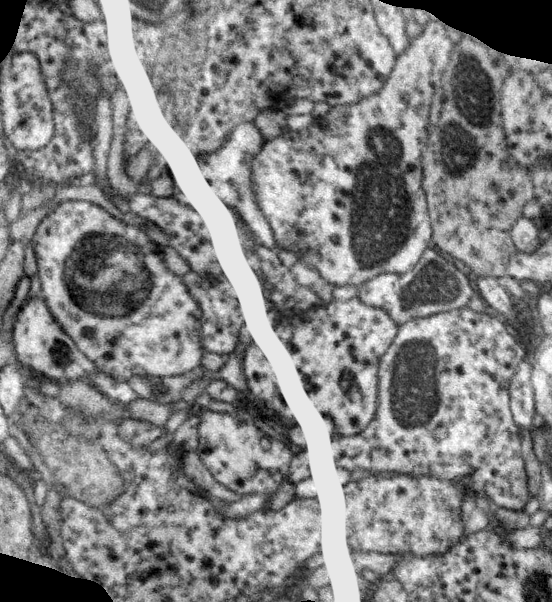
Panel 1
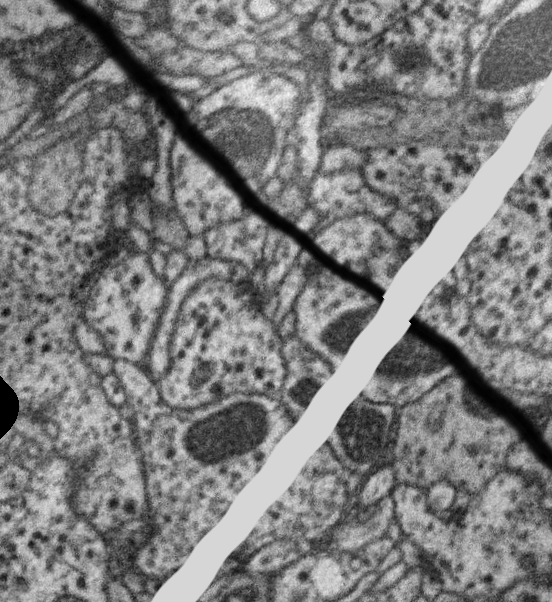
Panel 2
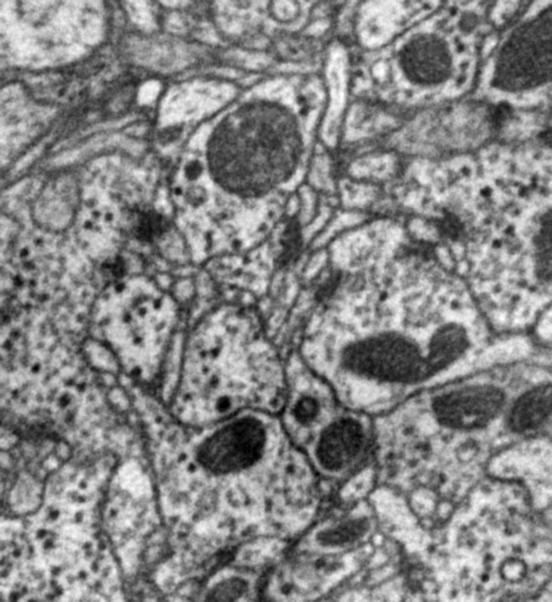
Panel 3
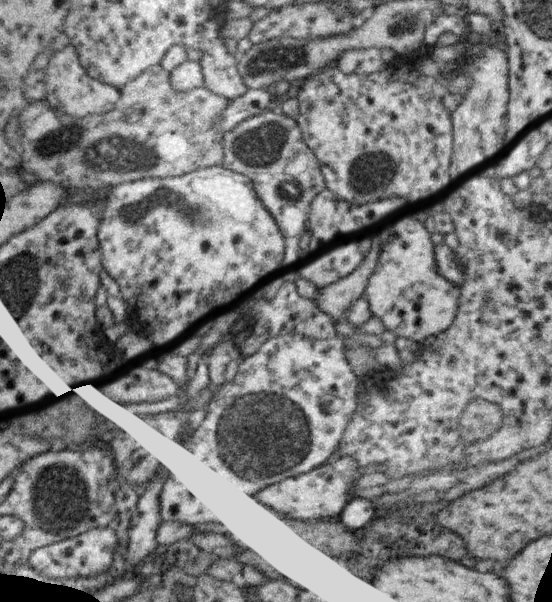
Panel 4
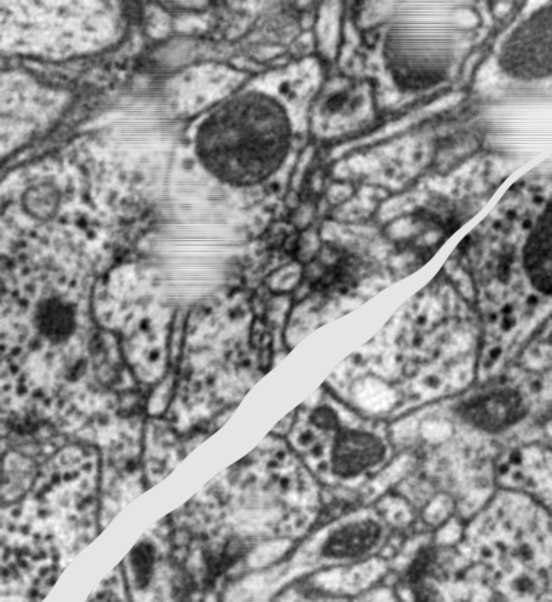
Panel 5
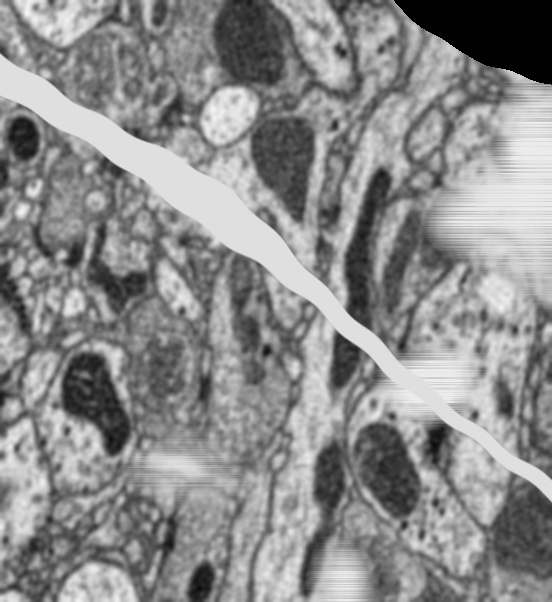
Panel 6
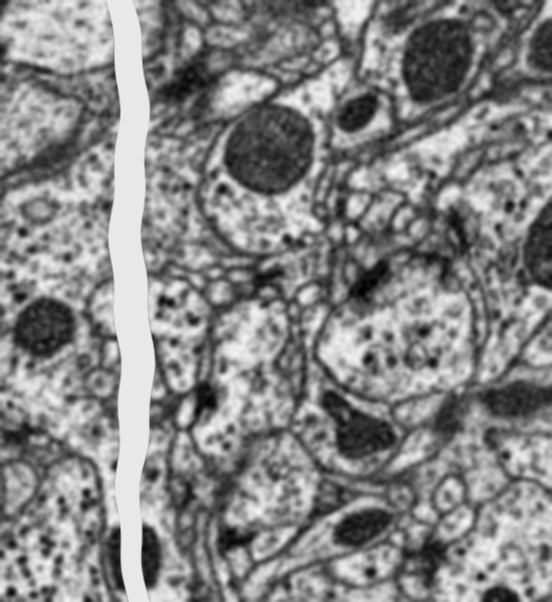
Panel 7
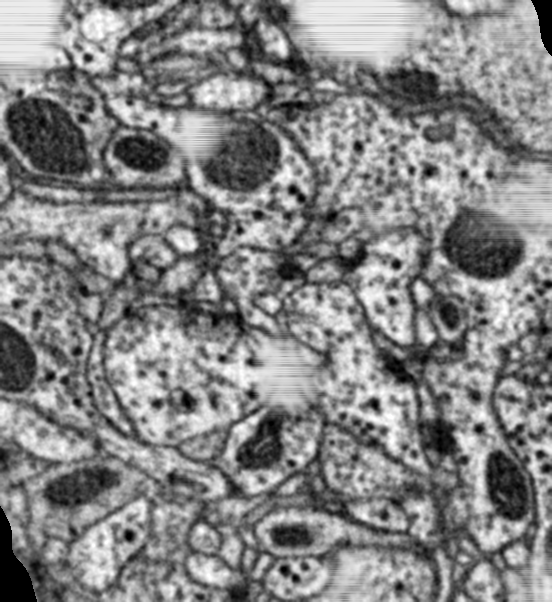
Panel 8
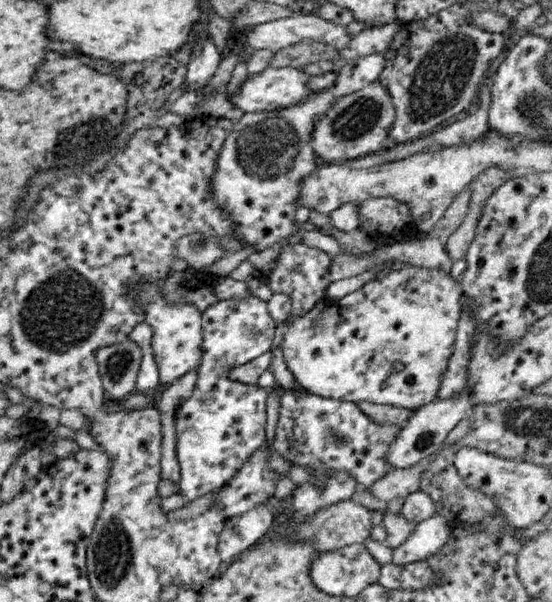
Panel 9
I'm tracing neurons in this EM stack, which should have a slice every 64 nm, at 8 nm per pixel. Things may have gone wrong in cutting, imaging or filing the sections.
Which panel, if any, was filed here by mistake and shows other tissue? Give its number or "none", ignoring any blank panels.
6

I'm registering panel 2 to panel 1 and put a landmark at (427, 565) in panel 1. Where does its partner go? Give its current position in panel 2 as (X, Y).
(55, 505)

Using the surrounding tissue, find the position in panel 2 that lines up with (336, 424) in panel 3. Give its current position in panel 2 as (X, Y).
(360, 418)

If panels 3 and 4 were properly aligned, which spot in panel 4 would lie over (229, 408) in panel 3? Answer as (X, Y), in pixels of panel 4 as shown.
(366, 214)

